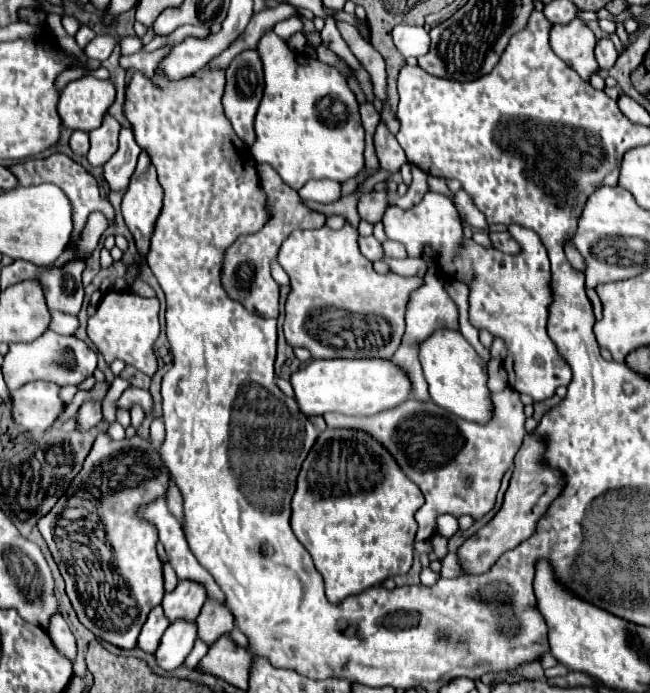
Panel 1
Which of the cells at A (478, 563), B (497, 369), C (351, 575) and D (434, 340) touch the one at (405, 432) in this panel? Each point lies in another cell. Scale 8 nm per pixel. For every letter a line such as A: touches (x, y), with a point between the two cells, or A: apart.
A: touches (518, 449)
B: touches (499, 392)
C: touches (396, 464)
D: touches (465, 418)

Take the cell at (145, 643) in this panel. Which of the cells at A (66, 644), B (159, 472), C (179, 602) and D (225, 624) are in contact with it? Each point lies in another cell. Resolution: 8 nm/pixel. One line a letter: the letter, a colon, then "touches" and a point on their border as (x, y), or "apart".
A: apart
B: touches (144, 623)
C: touches (164, 615)
D: apart

